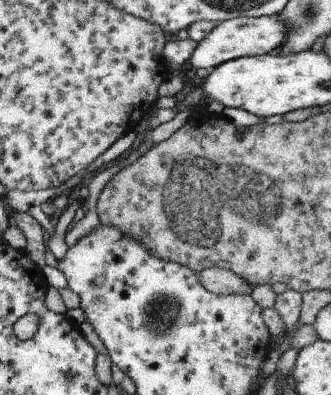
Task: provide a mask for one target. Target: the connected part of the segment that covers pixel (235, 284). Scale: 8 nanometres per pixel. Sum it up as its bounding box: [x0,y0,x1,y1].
[199,267,253,295]

